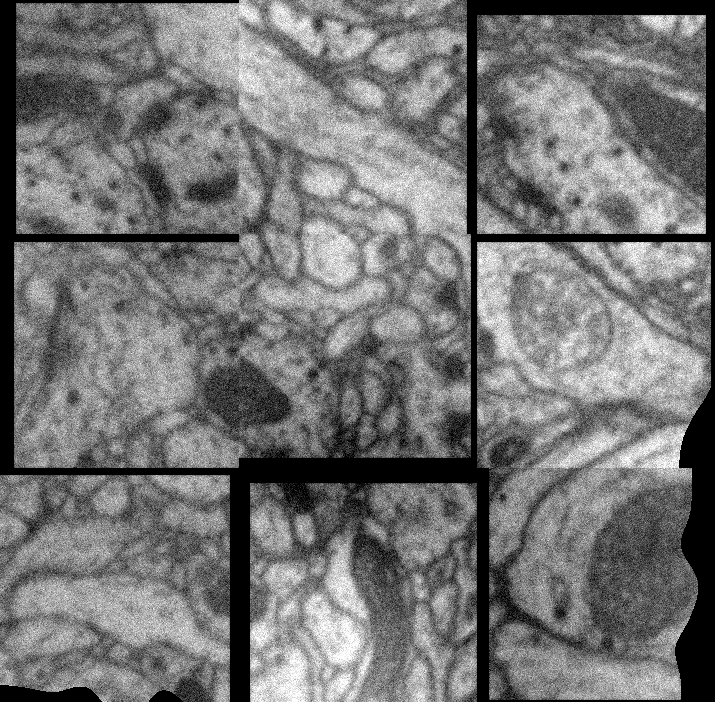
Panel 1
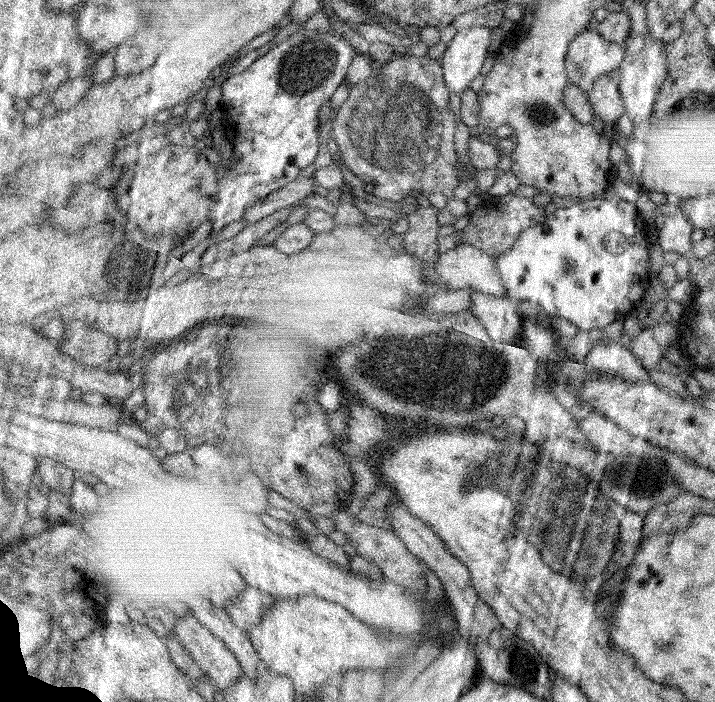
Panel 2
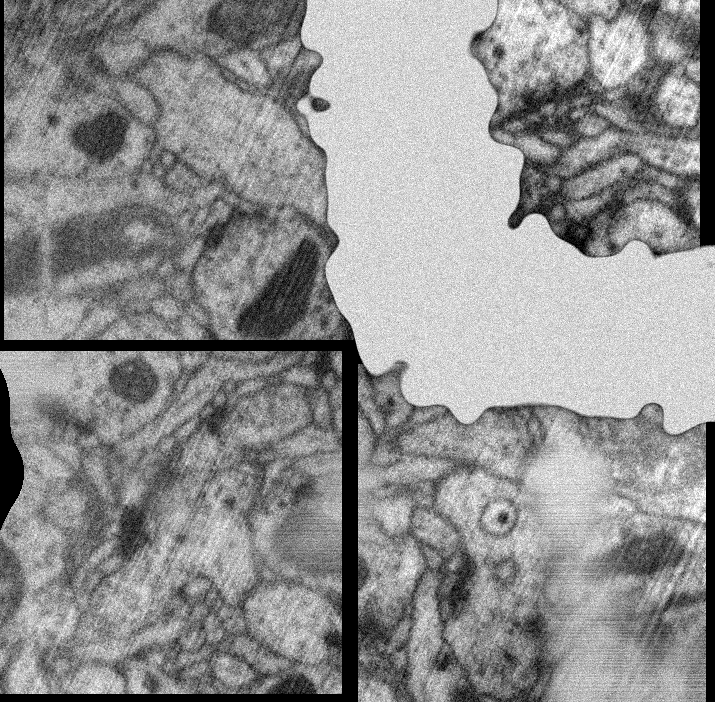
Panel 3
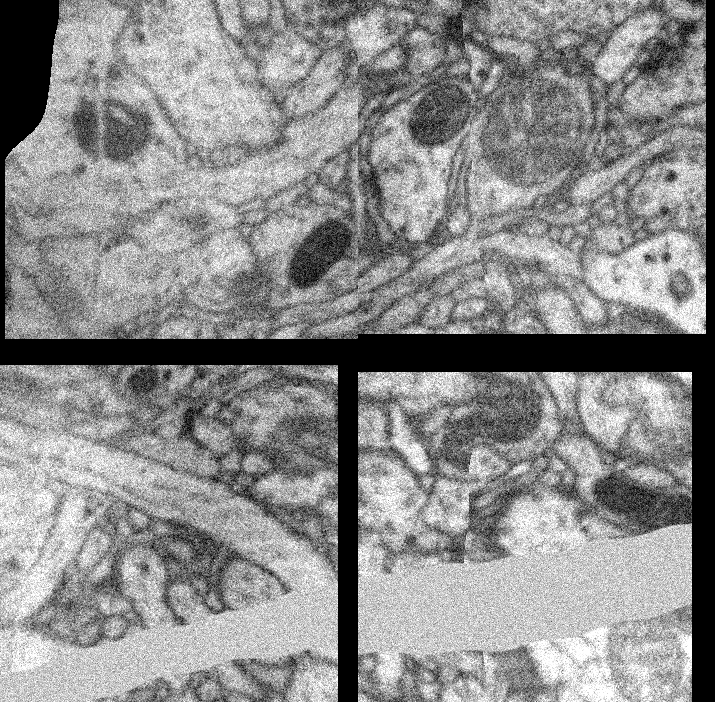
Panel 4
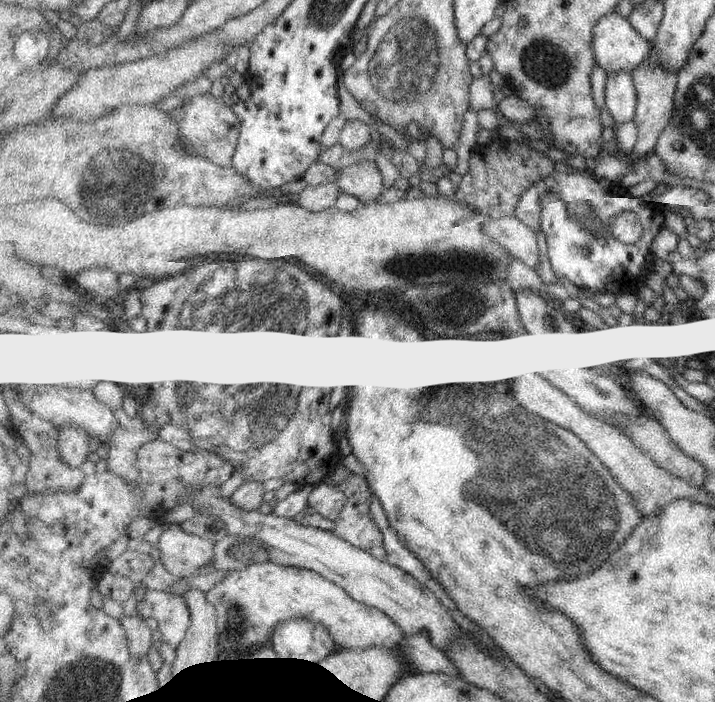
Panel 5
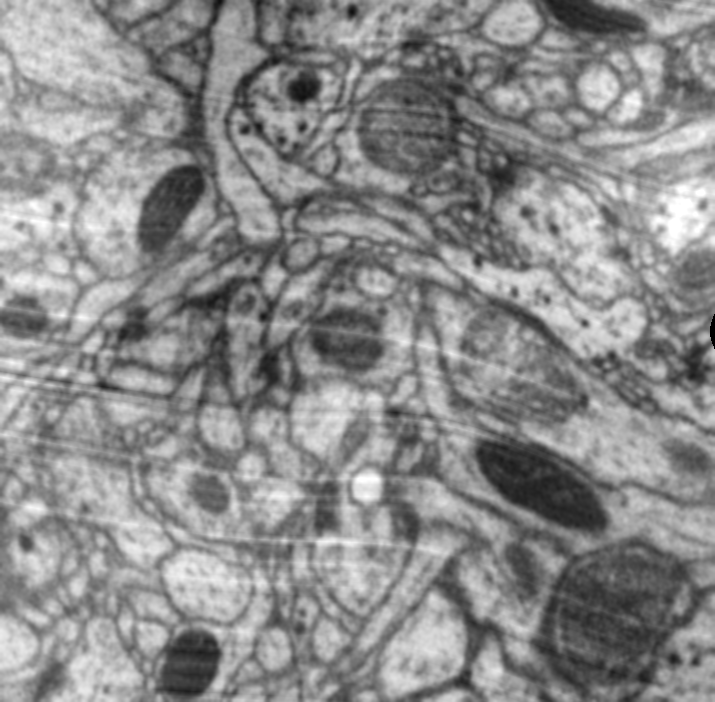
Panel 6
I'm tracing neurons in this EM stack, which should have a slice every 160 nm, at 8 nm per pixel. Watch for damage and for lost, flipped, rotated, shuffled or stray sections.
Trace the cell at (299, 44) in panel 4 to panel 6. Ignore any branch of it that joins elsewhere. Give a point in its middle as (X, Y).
(146, 2)

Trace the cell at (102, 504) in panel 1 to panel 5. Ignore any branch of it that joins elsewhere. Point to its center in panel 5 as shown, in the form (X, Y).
(172, 610)

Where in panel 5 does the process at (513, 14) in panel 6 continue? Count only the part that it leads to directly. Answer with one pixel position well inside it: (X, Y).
(476, 2)

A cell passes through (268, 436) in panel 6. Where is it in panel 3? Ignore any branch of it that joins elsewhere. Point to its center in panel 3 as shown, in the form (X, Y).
(435, 530)

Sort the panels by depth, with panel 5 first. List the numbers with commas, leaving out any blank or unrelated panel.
5, 2, 4, 6, 3, 1

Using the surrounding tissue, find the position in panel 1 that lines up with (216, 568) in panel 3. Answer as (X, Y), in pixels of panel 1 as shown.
(156, 414)

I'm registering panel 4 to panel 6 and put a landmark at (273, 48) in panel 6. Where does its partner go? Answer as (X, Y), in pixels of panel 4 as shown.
(404, 80)

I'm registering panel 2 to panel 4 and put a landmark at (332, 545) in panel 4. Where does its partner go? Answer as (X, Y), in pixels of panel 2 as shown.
(264, 509)

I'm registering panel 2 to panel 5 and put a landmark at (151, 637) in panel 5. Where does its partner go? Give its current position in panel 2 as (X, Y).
(199, 692)

